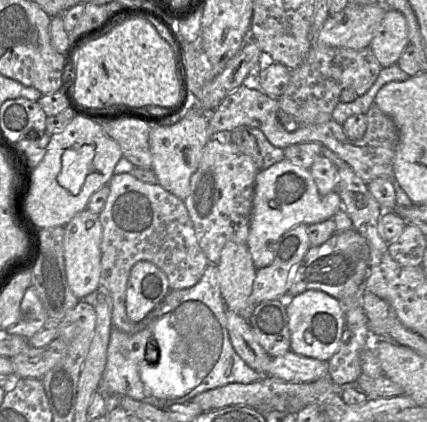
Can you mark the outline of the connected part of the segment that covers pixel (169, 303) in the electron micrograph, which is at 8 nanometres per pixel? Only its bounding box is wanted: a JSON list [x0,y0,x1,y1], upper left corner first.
[97,264,262,404]

